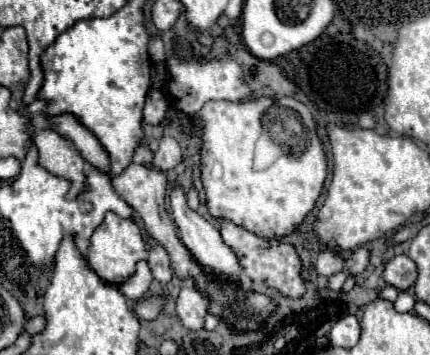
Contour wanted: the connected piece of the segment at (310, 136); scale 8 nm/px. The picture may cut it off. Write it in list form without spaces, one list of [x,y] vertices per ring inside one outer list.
[[[260,98],[240,104],[208,102],[204,104],[200,116],[204,132],[202,184],[206,188],[210,214],[214,218],[228,218],[234,224],[254,232],[256,236],[284,236],[294,232],[296,226],[314,208],[322,192],[328,166],[310,110],[294,98]]]

